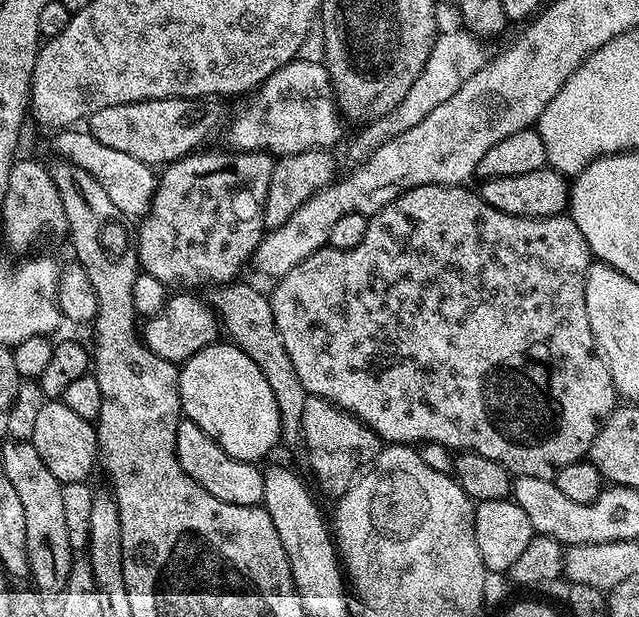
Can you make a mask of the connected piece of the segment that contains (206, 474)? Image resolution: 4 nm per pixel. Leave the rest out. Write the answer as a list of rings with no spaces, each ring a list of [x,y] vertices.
[[[183,419],[179,423],[175,435],[175,451],[179,467],[183,467],[183,471],[187,471],[187,475],[191,475],[191,479],[195,479],[203,491],[215,495],[215,499],[236,505],[261,505],[264,502],[264,472],[252,461],[240,461],[227,455],[227,451],[223,451],[223,447],[219,447],[219,443],[215,443],[215,439],[211,439],[211,435],[207,435],[207,431],[203,431],[203,427],[193,421]]]

